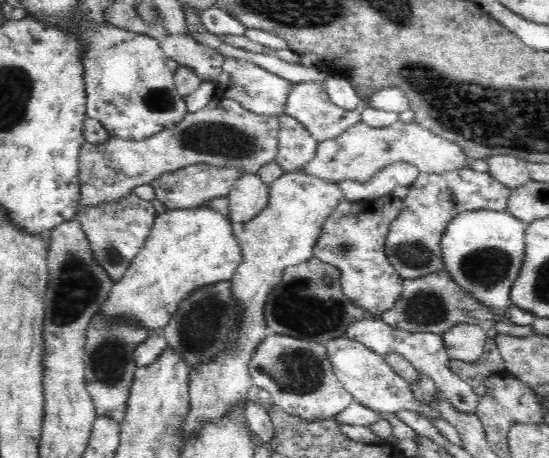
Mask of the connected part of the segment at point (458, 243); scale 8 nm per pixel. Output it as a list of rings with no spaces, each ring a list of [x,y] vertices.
[[[464,211],[448,223],[439,241],[443,269],[466,293],[489,311],[491,319],[509,321],[506,311],[514,306],[511,287],[523,260],[523,235],[526,227],[504,212]]]

